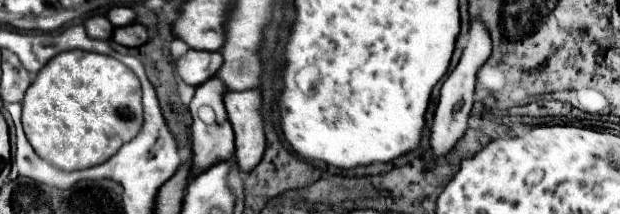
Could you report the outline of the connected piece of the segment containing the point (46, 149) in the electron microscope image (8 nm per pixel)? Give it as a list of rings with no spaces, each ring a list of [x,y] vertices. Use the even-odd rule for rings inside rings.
[[[65,51],[53,57],[23,99],[23,129],[35,153],[63,171],[89,169],[113,157],[143,127],[137,75],[109,55]]]

